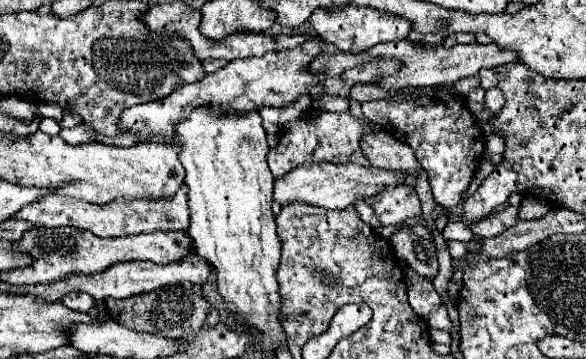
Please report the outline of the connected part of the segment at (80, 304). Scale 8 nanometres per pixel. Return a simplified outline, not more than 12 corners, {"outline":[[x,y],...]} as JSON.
{"outline":[[82,292],[66,294],[62,302],[76,312],[90,312],[94,298]]}

